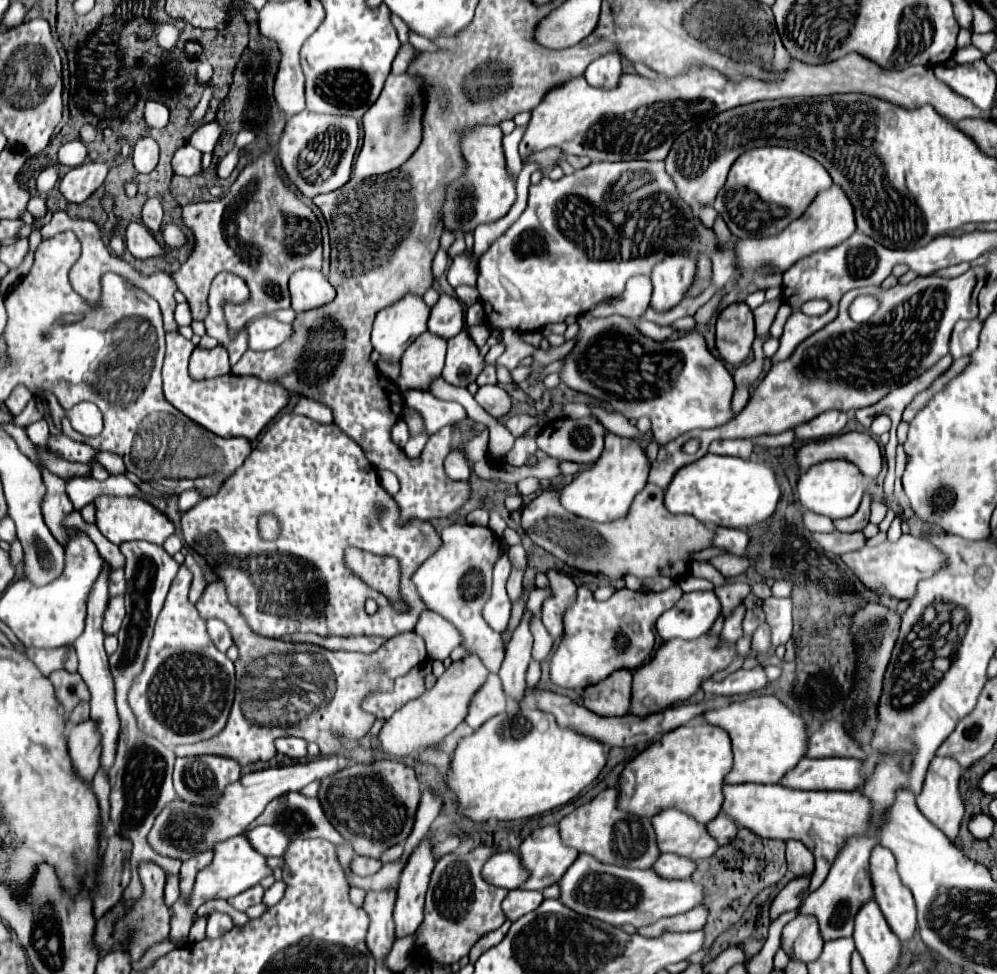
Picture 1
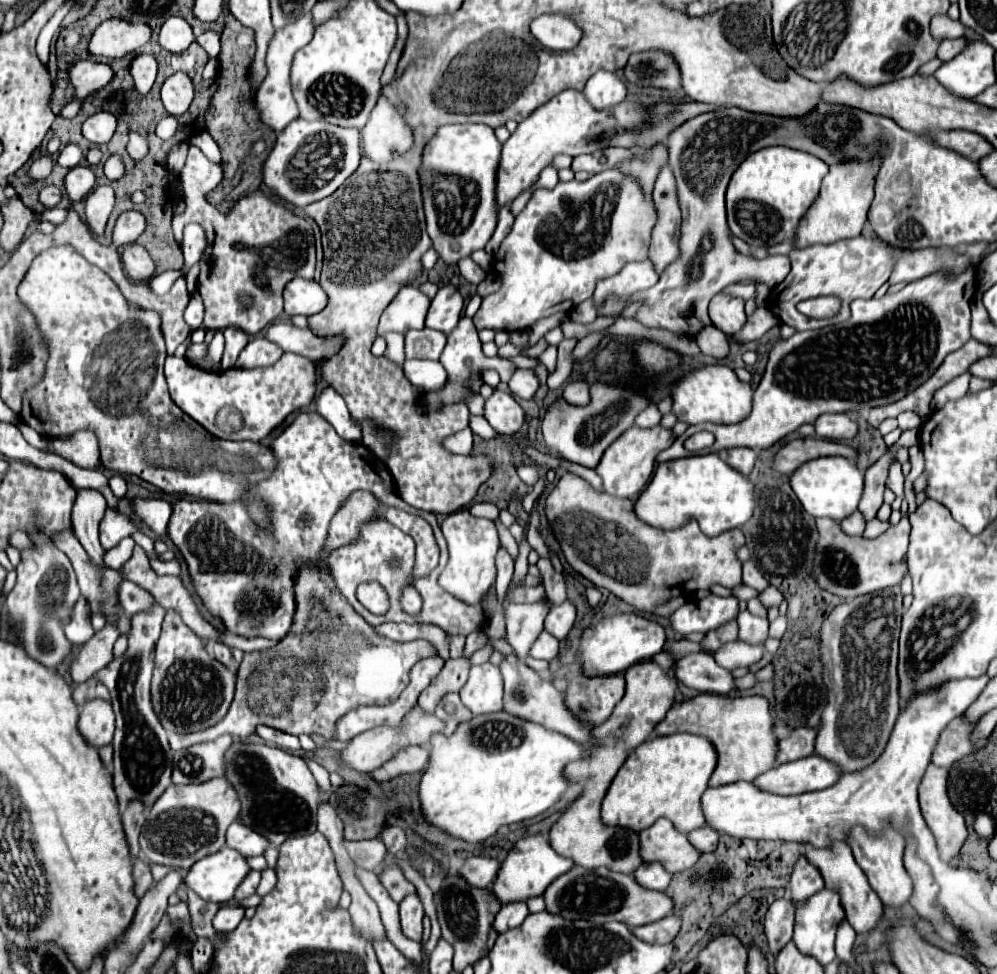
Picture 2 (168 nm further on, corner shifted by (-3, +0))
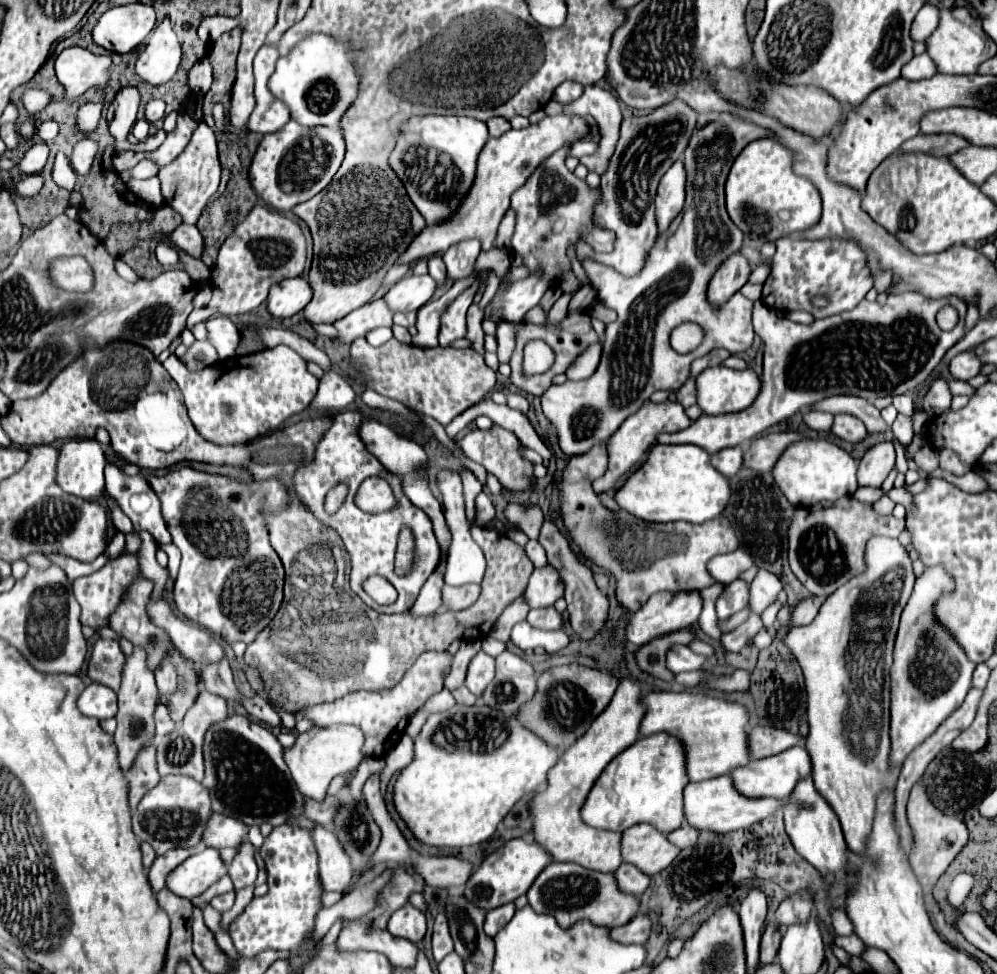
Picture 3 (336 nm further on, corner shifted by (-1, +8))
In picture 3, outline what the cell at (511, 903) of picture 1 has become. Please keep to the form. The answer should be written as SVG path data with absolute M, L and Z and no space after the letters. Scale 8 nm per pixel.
M504 904L504 906L498 906L494 908L492 912L488 912L486 916L486 922L484 922L484 932L488 936L494 936L500 928L504 928L504 924L508 924L512 920L516 912L516 906L514 904Z

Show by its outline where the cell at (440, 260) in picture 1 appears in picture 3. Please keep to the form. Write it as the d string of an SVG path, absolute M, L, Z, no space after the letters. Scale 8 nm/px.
M428 274L406 276L384 294L384 302L390 306L392 312L420 310L432 298L434 290L436 290L436 282L432 282Z

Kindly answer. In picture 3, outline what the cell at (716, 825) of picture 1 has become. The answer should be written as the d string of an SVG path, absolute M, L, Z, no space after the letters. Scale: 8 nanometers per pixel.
M684 824L684 826L680 826L678 830L670 832L670 834L668 834L668 840L674 842L676 846L680 846L680 848L688 848L688 846L694 846L694 844L696 844L698 834L700 834L700 830L696 830L694 826Z

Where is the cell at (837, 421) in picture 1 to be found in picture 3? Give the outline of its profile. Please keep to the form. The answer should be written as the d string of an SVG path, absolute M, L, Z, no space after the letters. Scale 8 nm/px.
M836 414L834 424L832 424L832 432L846 442L860 442L868 434L864 422L858 420L856 416L850 416L850 414Z

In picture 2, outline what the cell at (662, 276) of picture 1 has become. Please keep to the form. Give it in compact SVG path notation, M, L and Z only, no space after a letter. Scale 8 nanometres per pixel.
M662 168L654 186L654 208L656 224L652 228L648 256L660 274L674 258L678 258L678 238L680 238L680 204L676 178L672 170Z

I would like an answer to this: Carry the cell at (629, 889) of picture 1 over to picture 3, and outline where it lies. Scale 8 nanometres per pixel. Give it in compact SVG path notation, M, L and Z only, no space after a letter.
M552 862L548 864L542 874L536 878L532 888L528 890L528 902L536 912L552 914L560 926L570 926L578 920L590 920L594 924L602 924L608 928L622 926L630 922L638 912L640 912L640 896L624 894L616 886L616 876L598 872L598 870L588 870L584 866L576 864L560 864Z

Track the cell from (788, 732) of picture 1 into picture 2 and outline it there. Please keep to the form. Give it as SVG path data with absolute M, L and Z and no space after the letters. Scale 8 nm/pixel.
M698 694L690 700L678 700L662 722L654 728L660 736L688 732L708 738L716 750L718 762L708 780L708 786L724 786L738 780L752 782L756 776L764 774L774 766L776 736L772 732L770 704L762 696L718 696L718 694Z

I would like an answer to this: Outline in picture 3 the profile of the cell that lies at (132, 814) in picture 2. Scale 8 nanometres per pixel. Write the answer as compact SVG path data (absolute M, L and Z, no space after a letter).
M152 746L146 748L136 758L134 766L126 772L126 780L130 786L130 792L128 792L130 810L134 810L140 798L160 782L160 772L156 770L156 750Z

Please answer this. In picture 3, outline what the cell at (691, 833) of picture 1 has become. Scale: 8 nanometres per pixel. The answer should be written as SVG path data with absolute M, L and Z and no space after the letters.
M636 824L622 832L622 858L638 866L644 874L658 874L668 868L680 854L678 846L668 842L668 836L652 824Z

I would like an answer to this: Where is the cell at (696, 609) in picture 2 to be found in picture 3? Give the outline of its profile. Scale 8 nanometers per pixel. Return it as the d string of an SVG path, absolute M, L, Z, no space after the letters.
M734 580L734 582L730 582L728 586L724 586L722 594L720 594L718 600L716 600L718 620L726 620L728 616L732 616L732 614L736 614L738 610L746 608L748 598L750 598L750 594L748 594L746 582Z

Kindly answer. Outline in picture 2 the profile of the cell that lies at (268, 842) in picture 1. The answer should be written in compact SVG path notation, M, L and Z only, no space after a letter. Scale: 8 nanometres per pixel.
M232 822L226 830L226 846L248 858L264 854L264 848L270 846L270 842L266 842L266 838L262 838L262 834L258 834L256 830L250 830L240 822Z

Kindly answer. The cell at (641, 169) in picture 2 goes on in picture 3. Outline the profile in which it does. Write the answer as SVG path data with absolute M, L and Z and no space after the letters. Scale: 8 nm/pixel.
M670 102L656 108L648 116L622 120L620 140L614 148L612 158L608 160L606 172L602 174L604 200L594 210L594 222L600 228L616 232L618 236L616 248L610 254L596 254L588 248L588 244L580 242L576 248L580 262L594 258L594 262L604 262L606 266L612 266L616 272L626 276L634 276L644 268L646 256L658 238L654 220L656 186L664 172L682 156L690 136L696 130L696 124L698 124L696 112L684 102Z

